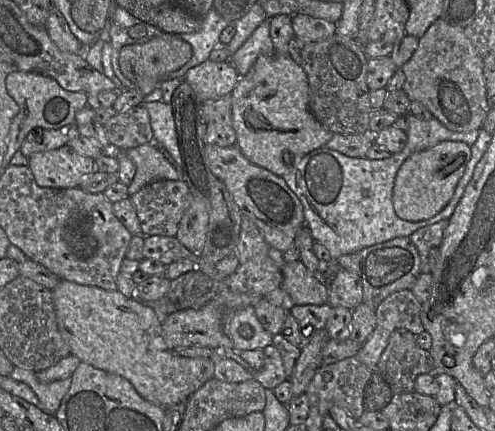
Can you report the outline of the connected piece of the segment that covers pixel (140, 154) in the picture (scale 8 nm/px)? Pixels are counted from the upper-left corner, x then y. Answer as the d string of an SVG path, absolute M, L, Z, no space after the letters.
M144 144L129 149L126 155L133 161L136 172L127 186L129 195L155 180L179 180L180 174L155 144Z

